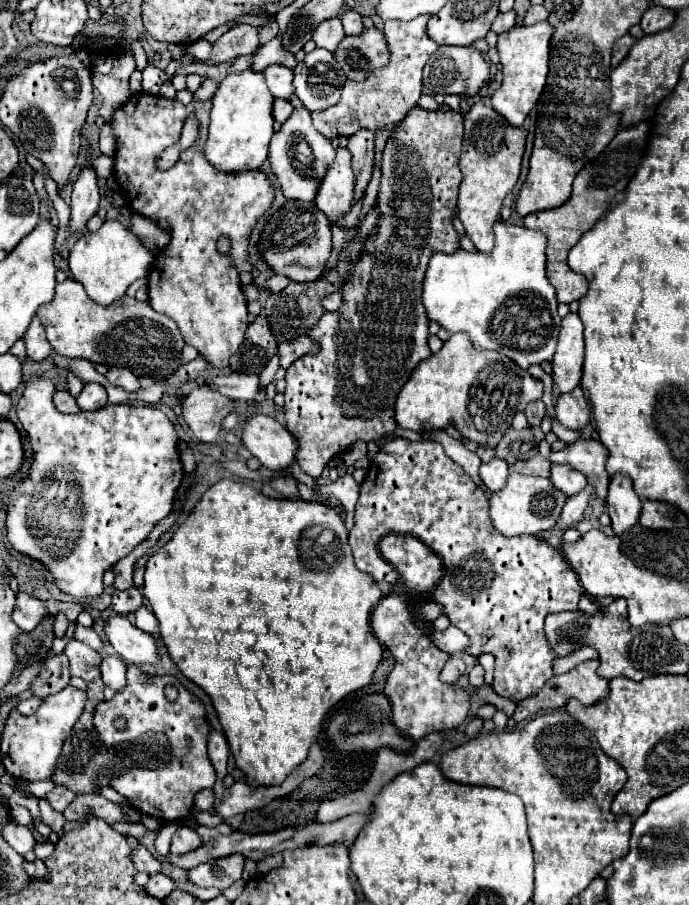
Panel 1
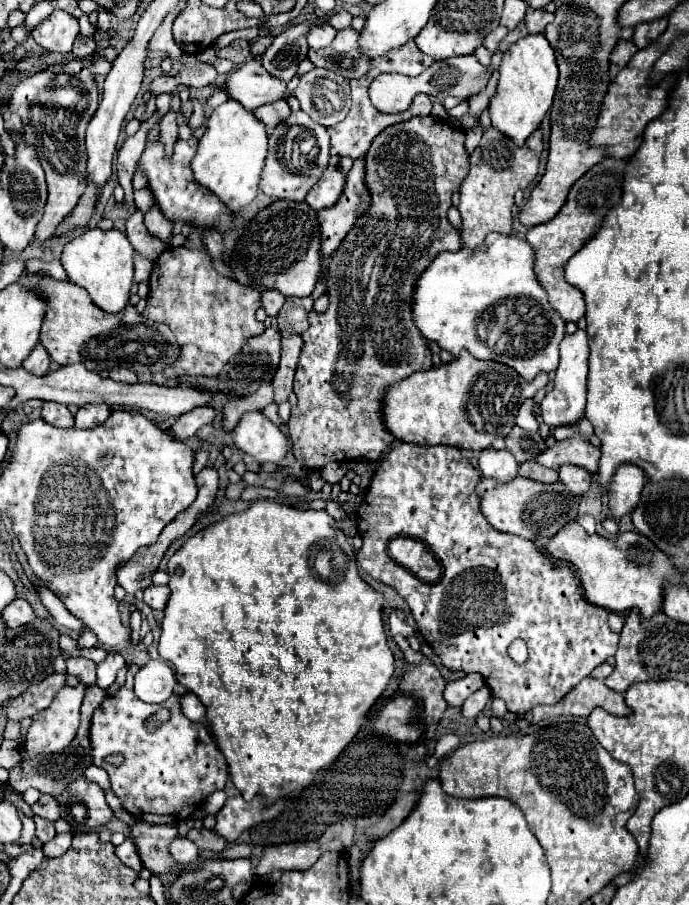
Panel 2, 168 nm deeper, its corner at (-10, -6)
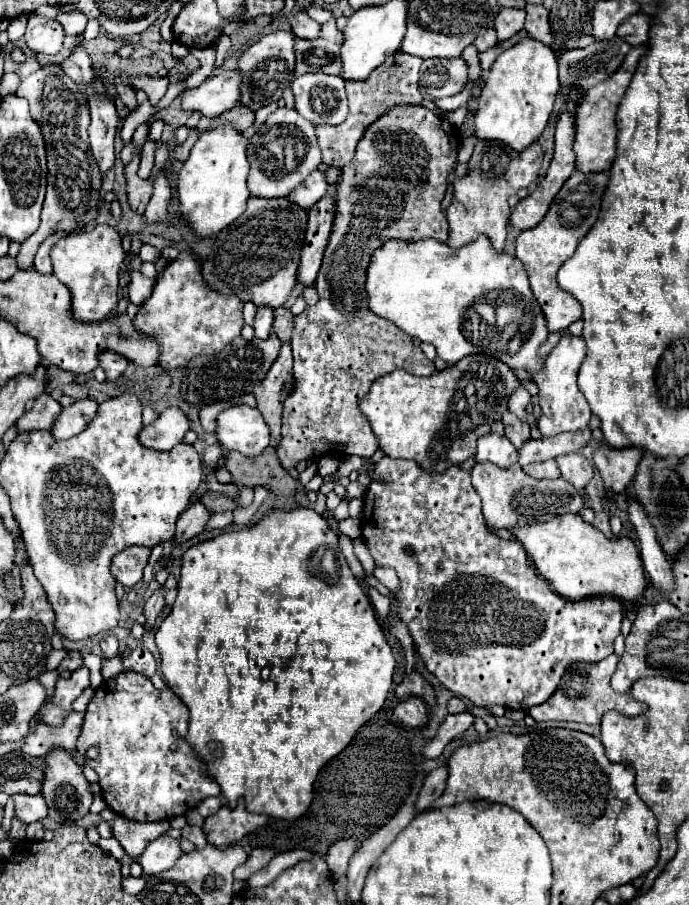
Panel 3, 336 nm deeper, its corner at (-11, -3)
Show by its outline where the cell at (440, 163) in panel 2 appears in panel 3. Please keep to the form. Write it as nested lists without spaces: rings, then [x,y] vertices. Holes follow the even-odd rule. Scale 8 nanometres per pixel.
[[[402,105],[400,109],[392,109],[392,113],[384,113],[384,117],[380,117],[380,121],[376,121],[368,133],[364,133],[364,137],[360,139],[360,145],[356,147],[356,155],[350,161],[350,165],[342,167],[342,177],[338,181],[338,191],[336,191],[336,225],[332,229],[332,237],[328,243],[328,251],[324,253],[324,263],[320,267],[318,279],[314,283],[314,287],[320,293],[320,301],[314,307],[306,307],[300,315],[296,315],[296,329],[292,333],[292,351],[294,351],[294,391],[284,399],[284,415],[282,415],[282,441],[280,441],[280,449],[278,449],[278,457],[284,469],[294,469],[298,465],[298,461],[306,459],[320,459],[326,455],[332,457],[350,457],[350,455],[360,455],[360,457],[372,457],[374,451],[378,449],[378,439],[368,423],[368,419],[364,417],[364,413],[360,411],[360,401],[364,399],[364,395],[370,391],[372,383],[382,377],[392,373],[394,369],[402,369],[408,371],[412,375],[432,375],[436,371],[434,363],[422,353],[420,347],[416,347],[412,343],[412,337],[408,337],[408,333],[404,333],[402,329],[398,329],[392,321],[378,317],[376,313],[370,311],[370,307],[366,305],[366,271],[372,259],[372,253],[382,247],[386,241],[392,239],[400,239],[400,241],[418,241],[418,239],[436,239],[436,241],[448,241],[448,221],[446,215],[442,213],[442,199],[446,195],[448,189],[448,175],[452,173],[452,169],[456,167],[456,155],[458,155],[458,145],[460,145],[460,133],[454,125],[450,125],[444,117],[434,115],[432,111],[428,111],[426,107],[420,105]]]

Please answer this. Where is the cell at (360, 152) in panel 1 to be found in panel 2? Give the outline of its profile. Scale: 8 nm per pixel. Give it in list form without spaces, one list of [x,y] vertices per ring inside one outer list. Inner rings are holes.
[[[357,158],[351,172],[347,174],[347,186],[343,188],[343,196],[339,196],[339,204],[333,204],[331,208],[323,208],[317,212],[319,216],[319,226],[321,226],[321,236],[323,236],[323,260],[331,256],[333,250],[339,248],[343,236],[351,230],[351,226],[355,224],[355,220],[367,212],[369,204],[371,204],[371,198],[369,198],[369,192],[367,192],[367,186],[363,182],[365,178],[365,160],[363,158]]]

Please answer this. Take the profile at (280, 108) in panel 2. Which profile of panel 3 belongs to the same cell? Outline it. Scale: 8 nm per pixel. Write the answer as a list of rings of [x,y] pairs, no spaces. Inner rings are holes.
[[[236,107],[236,109],[230,109],[226,113],[222,113],[220,117],[214,119],[214,123],[210,127],[216,127],[216,125],[222,125],[224,121],[236,125],[240,131],[248,131],[250,127],[254,127],[254,111],[248,109],[248,107]]]

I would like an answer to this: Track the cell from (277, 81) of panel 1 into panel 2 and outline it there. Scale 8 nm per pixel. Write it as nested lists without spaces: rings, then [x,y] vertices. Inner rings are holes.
[[[247,60],[237,66],[223,82],[223,90],[229,98],[243,104],[243,108],[251,110],[267,102],[275,102],[285,92],[285,82],[273,78],[263,70],[257,60]]]

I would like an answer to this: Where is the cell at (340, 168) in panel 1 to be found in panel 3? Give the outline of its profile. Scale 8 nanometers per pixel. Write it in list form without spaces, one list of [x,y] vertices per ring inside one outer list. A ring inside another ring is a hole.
[[[316,171],[312,175],[306,177],[306,181],[294,189],[292,195],[288,195],[288,199],[296,201],[296,205],[310,209],[316,201],[320,201],[320,197],[324,197],[324,193],[328,193],[328,181],[324,171]]]

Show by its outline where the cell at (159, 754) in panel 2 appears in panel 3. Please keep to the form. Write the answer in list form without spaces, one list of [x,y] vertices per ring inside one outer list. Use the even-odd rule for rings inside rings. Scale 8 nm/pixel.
[[[124,671],[118,677],[104,681],[96,689],[92,701],[88,703],[82,733],[78,737],[76,747],[78,753],[84,757],[86,765],[98,773],[98,781],[102,785],[102,797],[110,809],[134,821],[164,821],[176,815],[186,815],[206,797],[220,795],[220,785],[216,785],[216,781],[206,773],[204,761],[184,739],[188,733],[188,717],[190,709],[182,703],[178,695],[174,695],[170,689],[166,691],[154,689],[152,681],[136,671]],[[174,731],[178,731],[180,737],[176,751],[172,749],[172,745],[176,743]],[[96,743],[100,745],[100,757],[88,759],[86,751]]]

